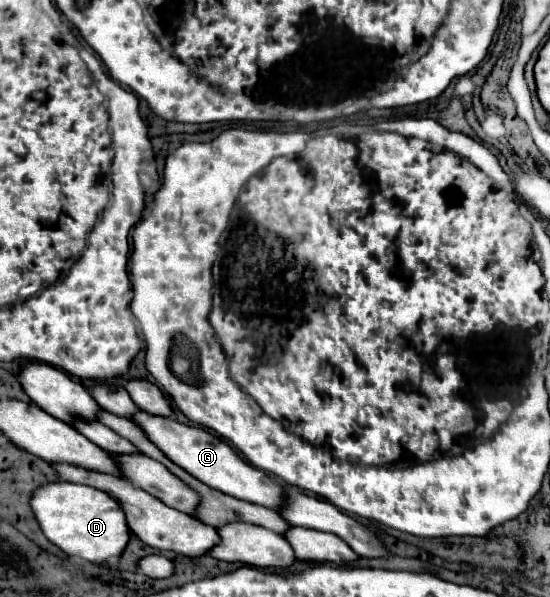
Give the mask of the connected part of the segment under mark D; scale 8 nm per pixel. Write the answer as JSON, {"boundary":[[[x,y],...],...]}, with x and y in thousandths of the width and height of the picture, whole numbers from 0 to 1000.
{"boundary":[[[131,807],[84,811],[58,827],[55,844],[87,905],[124,931],[145,931],[171,945],[185,945],[204,931],[222,931],[236,905],[236,884],[218,844],[193,824],[167,814]]]}

